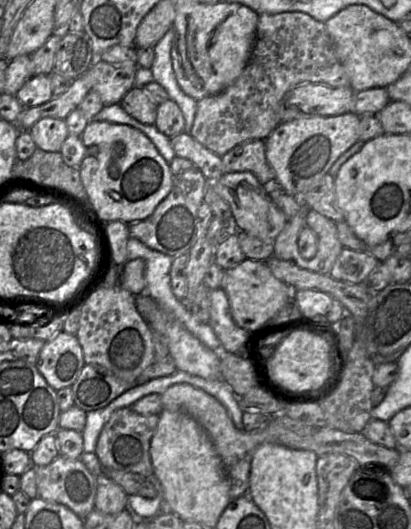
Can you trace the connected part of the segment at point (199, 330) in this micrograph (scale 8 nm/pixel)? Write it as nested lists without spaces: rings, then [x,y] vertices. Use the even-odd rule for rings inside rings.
[[[129,237],[127,241],[127,259],[129,261],[136,258],[142,258],[146,262],[144,275],[145,293],[143,294],[150,296],[166,314],[181,323],[190,333],[198,338],[202,344],[213,351],[222,351],[221,342],[215,335],[209,323],[199,322],[192,315],[191,311],[188,310],[186,304],[178,300],[173,294],[170,282],[170,268],[175,257],[169,256],[157,250],[153,250],[142,243],[140,240]]]

